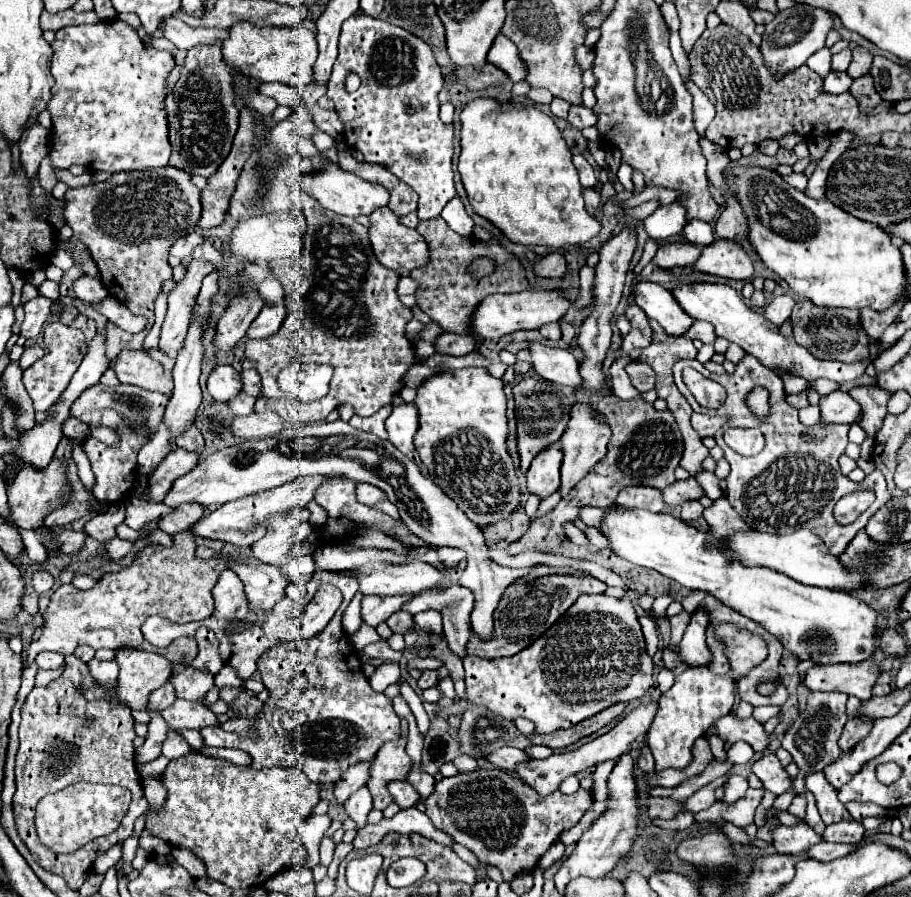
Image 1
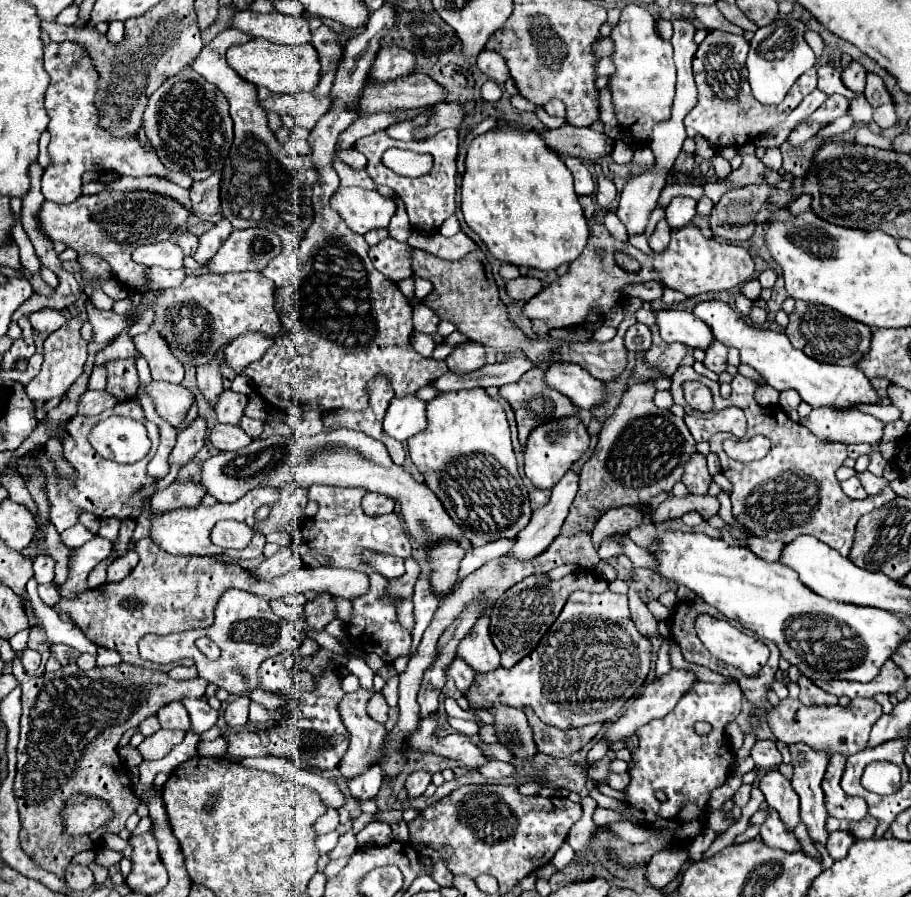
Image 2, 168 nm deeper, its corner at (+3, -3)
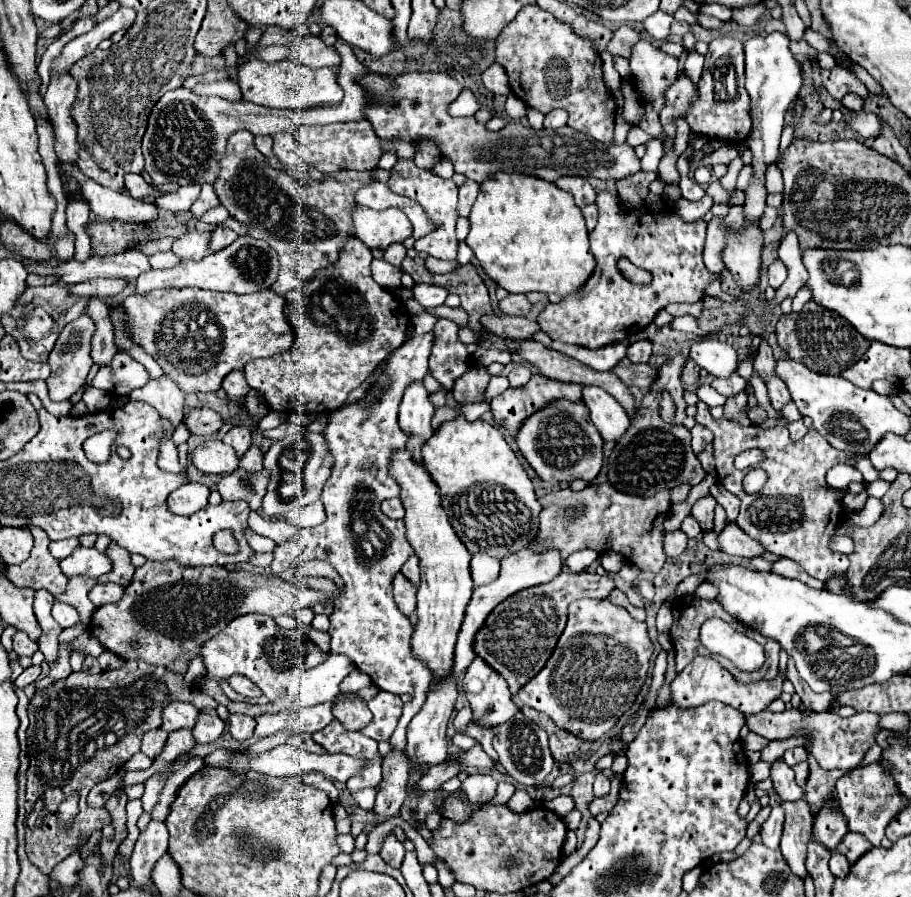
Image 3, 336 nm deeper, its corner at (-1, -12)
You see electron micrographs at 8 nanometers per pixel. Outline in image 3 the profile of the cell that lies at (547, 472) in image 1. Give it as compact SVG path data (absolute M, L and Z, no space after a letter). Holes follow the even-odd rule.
M556 401L546 409L538 411L536 415L528 417L522 429L516 435L516 443L520 453L536 471L542 481L550 483L570 483L574 479L592 481L600 467L602 467L602 437L596 431L594 423L590 421L588 409L584 403L570 403L570 401Z

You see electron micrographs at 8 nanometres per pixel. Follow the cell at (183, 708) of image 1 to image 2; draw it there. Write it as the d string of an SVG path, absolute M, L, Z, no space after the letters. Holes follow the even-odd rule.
M180 700L162 706L158 710L156 718L160 720L162 728L172 728L172 730L178 728L178 730L184 730L184 732L188 730L188 722L190 722L188 712L186 712L186 708L184 708L184 704Z

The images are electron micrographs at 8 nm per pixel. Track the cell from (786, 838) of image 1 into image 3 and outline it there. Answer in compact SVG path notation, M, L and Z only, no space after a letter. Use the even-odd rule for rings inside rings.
M772 807L772 813L768 817L768 821L762 825L760 837L762 843L770 849L778 849L780 847L780 835L782 835L782 823L784 823L784 811L782 807Z

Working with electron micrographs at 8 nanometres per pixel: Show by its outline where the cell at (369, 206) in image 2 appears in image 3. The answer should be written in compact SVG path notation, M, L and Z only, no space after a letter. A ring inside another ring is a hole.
M364 205L352 209L354 235L362 239L370 249L386 249L390 243L404 241L412 235L412 225L408 217L398 209L376 211Z

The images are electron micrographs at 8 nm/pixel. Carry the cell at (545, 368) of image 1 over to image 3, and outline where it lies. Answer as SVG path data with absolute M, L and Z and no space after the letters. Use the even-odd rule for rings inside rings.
M584 385L582 403L588 407L590 419L600 431L602 439L618 441L630 427L630 417L624 411L624 407L620 407L620 403L604 389L594 385Z

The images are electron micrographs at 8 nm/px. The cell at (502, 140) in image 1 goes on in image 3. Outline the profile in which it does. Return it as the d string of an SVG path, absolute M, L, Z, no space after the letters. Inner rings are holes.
M504 173L488 175L480 183L480 195L470 211L470 233L466 237L468 247L478 257L486 275L492 277L508 293L558 293L562 297L578 291L594 271L594 255L588 243L588 231L582 211L576 207L568 191L560 191L554 183L536 179L534 175Z

